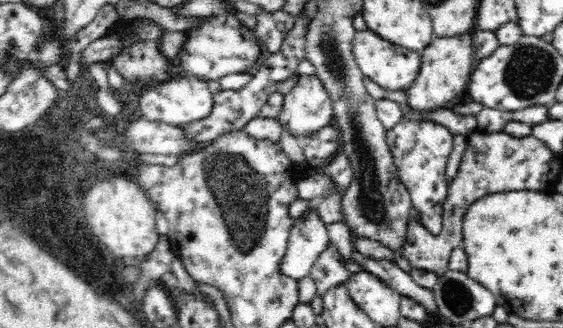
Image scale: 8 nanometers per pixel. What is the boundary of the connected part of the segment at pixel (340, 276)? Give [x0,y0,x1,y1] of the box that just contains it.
[309,244,351,296]

